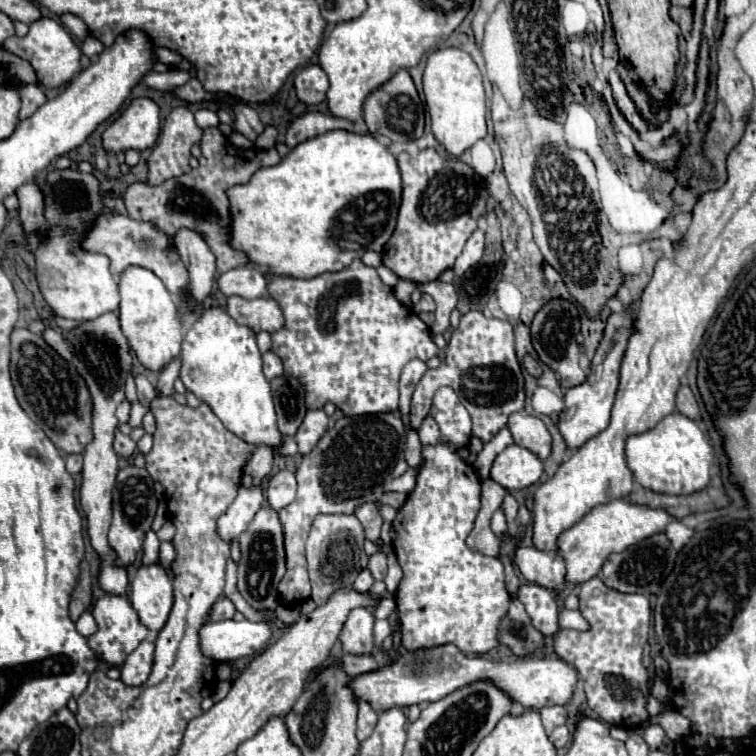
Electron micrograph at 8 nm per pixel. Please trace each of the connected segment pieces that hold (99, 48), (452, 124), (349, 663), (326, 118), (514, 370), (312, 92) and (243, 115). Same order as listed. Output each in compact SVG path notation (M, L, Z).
M89 34L81 44L81 51L87 57L99 55L104 50L104 46L93 35Z
M448 47L430 53L422 80L432 133L448 155L460 157L476 141L486 137L486 97L482 75L466 51Z
M342 655L342 665L350 677L358 677L370 671L376 671L380 667L380 661L376 655Z
M308 111L300 117L296 117L294 121L290 121L288 131L286 131L286 145L288 149L294 149L296 145L300 145L306 139L312 139L316 135L322 135L326 131L332 129L352 129L352 123L346 119L338 119L334 115L324 115L318 111Z
M470 311L462 315L460 325L454 329L450 343L446 345L446 357L438 369L428 369L420 383L416 385L412 397L410 423L414 429L420 427L422 419L430 413L430 403L434 393L450 385L462 405L472 417L472 433L484 443L490 441L508 423L508 415L524 407L524 377L514 353L514 329L508 321L488 319L480 311Z
M312 63L312 65L302 67L296 73L294 87L296 87L298 99L302 103L306 103L306 105L318 105L318 103L322 103L326 99L328 77L326 77L326 73L322 71L320 65Z
M236 103L234 113L236 113L234 129L244 137L248 137L250 141L256 141L256 137L264 131L264 123L258 119L258 113L250 105L236 105Z

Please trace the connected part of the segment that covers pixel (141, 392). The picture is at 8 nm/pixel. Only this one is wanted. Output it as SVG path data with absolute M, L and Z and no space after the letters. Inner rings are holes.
M136 375L134 381L136 381L136 389L138 389L138 399L140 399L140 403L148 407L150 401L156 397L156 389L148 383L148 379L146 379L144 375Z

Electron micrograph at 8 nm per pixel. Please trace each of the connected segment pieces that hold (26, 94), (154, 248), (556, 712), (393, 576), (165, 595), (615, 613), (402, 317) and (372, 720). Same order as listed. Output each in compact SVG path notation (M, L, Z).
M26 85L22 89L22 109L20 109L20 119L30 117L42 103L46 103L46 95L38 85Z
M100 213L96 217L96 223L92 223L92 227L88 229L88 235L84 235L82 239L84 251L102 253L110 259L112 275L120 275L126 267L138 265L138 267L144 267L156 273L166 285L166 289L180 297L188 283L188 271L180 255L176 251L168 251L170 243L172 241L162 231L154 229L152 223L142 223L142 221L136 221L126 215L118 215L118 213Z
M556 705L556 707L542 707L542 709L540 709L540 715L542 715L542 723L544 723L548 735L552 733L554 727L566 725L566 721L568 721L568 711L566 711L566 707L558 707L558 705Z
M390 553L390 555L388 555L388 575L386 575L384 583L386 583L386 587L388 587L388 591L390 591L392 595L396 593L400 579L402 579L402 569L400 569L400 565L398 565L398 561L396 561L396 555Z
M160 563L138 569L130 585L130 603L148 629L160 631L164 627L174 603L174 589L172 579Z
M600 577L586 581L580 587L580 613L590 623L590 631L560 629L556 621L554 595L546 593L544 587L534 583L522 583L516 599L526 607L532 625L544 633L554 635L554 651L560 659L574 665L584 681L588 707L608 725L638 729L648 721L648 695L650 695L650 673L642 665L644 645L648 643L652 609L646 595L628 595L608 589Z
M354 259L342 271L324 273L314 279L272 275L268 293L280 303L286 317L284 327L272 333L272 351L282 359L284 375L300 379L308 409L322 409L326 401L332 401L348 417L396 411L402 367L410 359L428 361L434 355L442 355L432 341L430 327L394 297L394 289L380 281L374 267L364 265L360 259Z
M360 701L360 711L358 711L358 739L364 741L376 727L378 713L370 707L368 701Z

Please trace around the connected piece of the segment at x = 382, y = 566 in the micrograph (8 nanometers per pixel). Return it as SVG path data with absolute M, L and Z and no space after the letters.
M374 553L370 557L370 563L368 563L368 571L372 573L374 581L382 581L384 575L386 575L386 555L384 553Z

